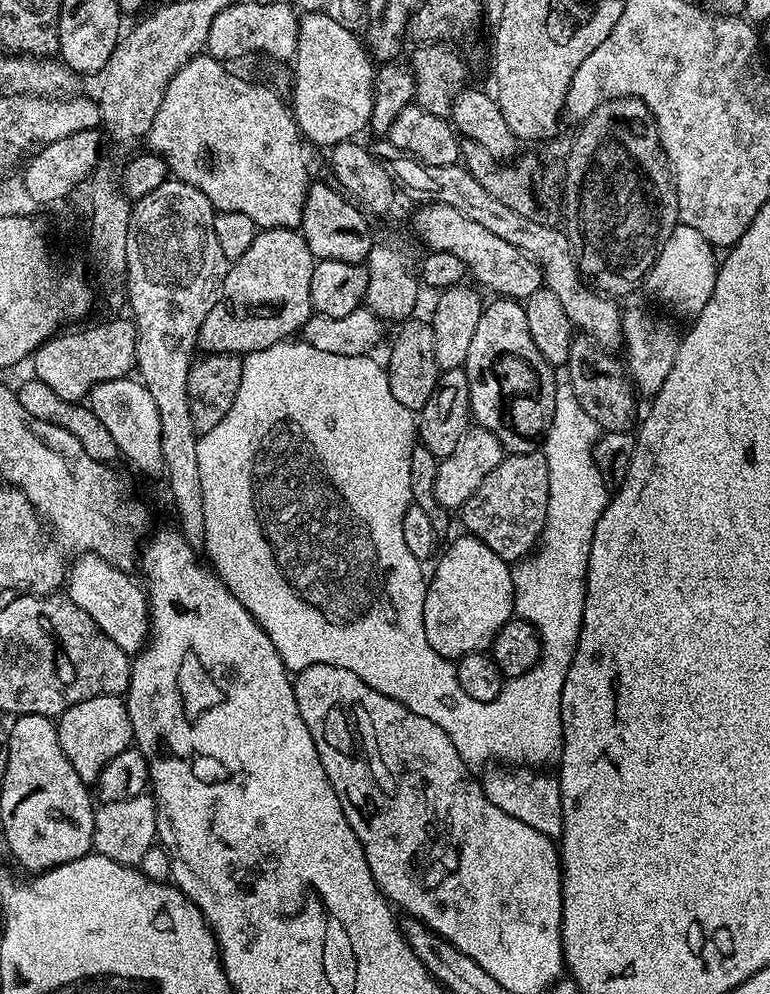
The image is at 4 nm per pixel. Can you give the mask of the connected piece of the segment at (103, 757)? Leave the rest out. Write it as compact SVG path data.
M95 696L70 706L55 721L62 754L70 758L70 766L86 785L95 785L102 770L122 750L133 743L132 723L128 717L127 703L119 696Z

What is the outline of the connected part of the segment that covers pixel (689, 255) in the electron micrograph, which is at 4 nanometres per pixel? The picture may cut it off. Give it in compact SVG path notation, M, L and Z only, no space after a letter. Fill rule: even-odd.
M677 223L670 238L659 252L654 266L644 279L644 287L650 297L654 298L670 313L690 320L695 318L710 300L717 278L718 256L706 238L692 226Z

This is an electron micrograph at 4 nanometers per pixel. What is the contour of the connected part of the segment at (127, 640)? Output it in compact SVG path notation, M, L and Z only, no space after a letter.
M80 554L71 561L66 572L66 594L82 610L86 610L98 627L121 650L134 654L144 647L150 635L148 594L128 577L125 569L106 562L101 556Z

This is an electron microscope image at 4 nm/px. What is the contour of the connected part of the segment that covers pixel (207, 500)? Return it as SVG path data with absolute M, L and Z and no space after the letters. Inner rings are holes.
M289 338L270 346L266 350L247 353L243 357L242 382L238 386L238 394L234 397L234 406L226 410L226 418L214 426L214 430L203 433L197 439L198 450L198 478L202 478L202 506L206 514L206 526L204 527L203 551L208 551L212 559L211 567L224 585L228 588L242 606L255 620L266 630L270 642L274 642L274 650L282 658L282 662L288 667L289 673L295 674L306 670L310 666L329 664L330 666L342 666L358 678L366 681L374 690L394 698L402 706L406 706L414 714L422 718L430 718L434 726L442 726L454 742L458 754L464 759L465 764L487 765L488 759L499 762L504 766L548 766L555 765L560 755L564 753L564 723L562 722L562 686L566 682L566 674L570 670L570 662L576 653L576 647L580 641L582 630L582 614L586 602L586 582L588 581L588 559L590 558L590 546L594 538L594 528L598 518L602 518L604 507L610 499L609 485L604 483L602 474L596 469L596 463L592 457L592 451L596 445L596 439L601 436L602 430L582 410L582 402L574 394L571 384L560 382L556 385L556 401L554 402L554 418L550 422L548 432L542 441L542 451L548 469L550 470L550 498L546 510L546 522L544 534L540 538L538 547L527 558L519 561L512 568L512 587L516 589L516 603L514 612L519 619L528 620L536 627L540 634L540 663L521 676L514 676L504 681L504 688L498 694L496 700L490 703L478 702L458 686L458 678L453 665L446 662L445 656L438 654L430 642L426 642L426 626L424 625L424 603L426 602L426 579L425 565L406 546L402 535L402 514L406 514L409 504L413 503L411 494L411 456L412 449L418 444L418 420L417 417L394 394L390 394L390 382L383 363L372 360L367 356L343 356L342 354L326 354L326 350L318 350L314 346L304 343L300 338Z

